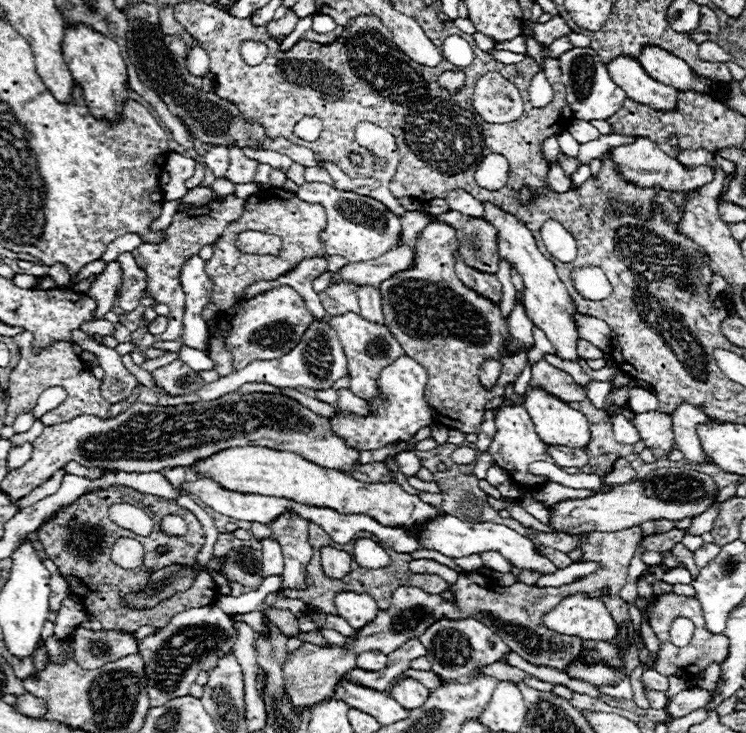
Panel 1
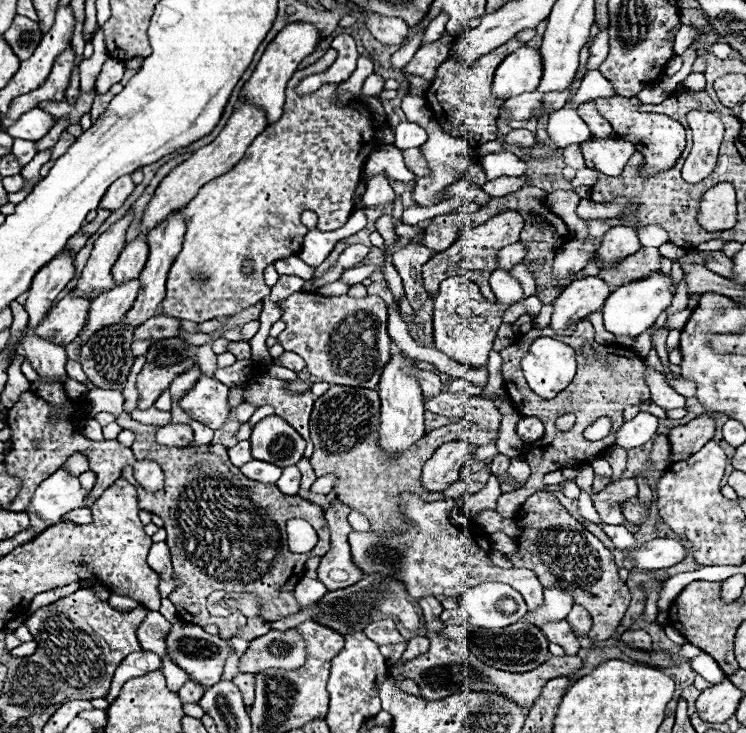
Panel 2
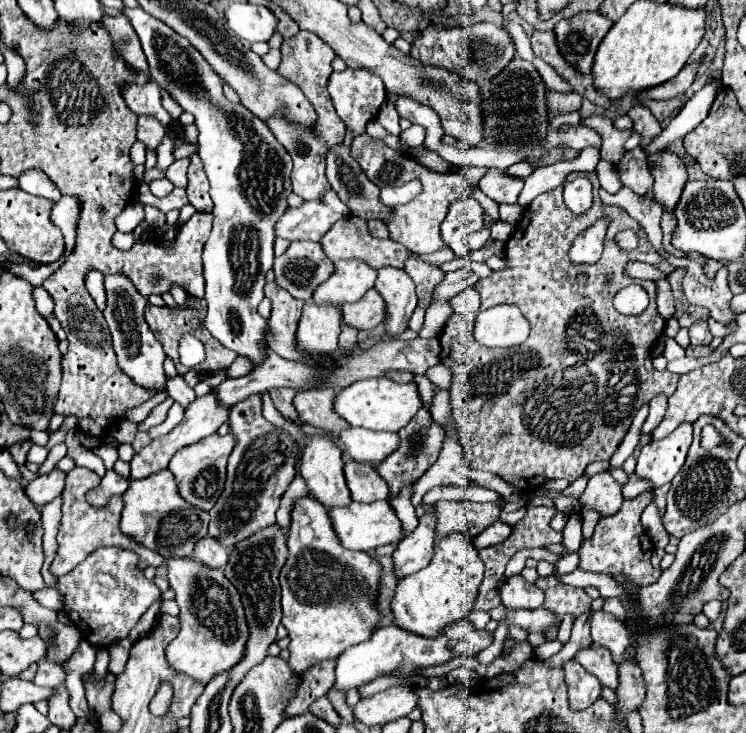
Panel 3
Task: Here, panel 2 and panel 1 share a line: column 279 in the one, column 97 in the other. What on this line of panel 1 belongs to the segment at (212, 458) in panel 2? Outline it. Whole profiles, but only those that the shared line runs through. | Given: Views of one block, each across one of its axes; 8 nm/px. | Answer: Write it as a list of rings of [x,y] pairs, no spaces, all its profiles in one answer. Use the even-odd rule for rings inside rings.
[[[110,486],[106,490],[96,490],[90,494],[82,494],[76,502],[72,502],[70,506],[60,508],[52,518],[48,518],[38,530],[36,530],[46,556],[54,560],[54,564],[58,566],[58,572],[62,578],[66,578],[68,582],[68,592],[78,596],[84,604],[84,608],[88,610],[90,616],[94,616],[98,622],[102,622],[104,630],[118,630],[118,632],[134,632],[140,626],[154,626],[154,628],[164,628],[170,618],[178,612],[184,612],[188,608],[198,608],[198,606],[208,606],[216,600],[216,585],[214,588],[214,580],[206,574],[200,572],[194,582],[192,588],[188,588],[184,594],[176,594],[176,598],[168,598],[162,600],[160,604],[156,604],[154,608],[146,608],[146,610],[130,610],[124,604],[124,596],[126,594],[136,594],[138,590],[142,590],[148,584],[150,574],[154,574],[160,568],[172,566],[172,564],[180,564],[180,566],[192,566],[196,562],[196,554],[204,544],[204,532],[200,528],[200,522],[196,520],[196,516],[178,506],[172,500],[160,498],[160,496],[152,496],[152,494],[142,494],[134,488],[128,486]],[[116,502],[130,502],[138,508],[142,508],[154,522],[156,528],[152,530],[150,536],[138,536],[130,530],[118,528],[110,518],[108,518],[108,508]],[[166,514],[178,514],[188,522],[188,534],[186,536],[166,536],[160,532],[160,520]],[[118,538],[134,538],[144,546],[144,560],[142,566],[134,568],[134,570],[126,570],[116,566],[110,560],[110,550],[114,546],[114,542]],[[158,546],[166,548],[166,554],[158,552]]]

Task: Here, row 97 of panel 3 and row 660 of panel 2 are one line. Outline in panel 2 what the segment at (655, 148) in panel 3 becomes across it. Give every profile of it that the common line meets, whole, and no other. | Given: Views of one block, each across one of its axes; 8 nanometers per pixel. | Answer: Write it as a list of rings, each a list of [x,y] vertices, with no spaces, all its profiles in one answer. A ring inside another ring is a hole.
[[[706,652],[698,654],[696,658],[692,658],[690,664],[692,664],[692,668],[694,668],[702,678],[706,678],[710,684],[722,682],[722,680],[726,678],[726,674],[722,672],[722,668],[716,664],[716,660],[714,660],[710,654],[706,654]]]

